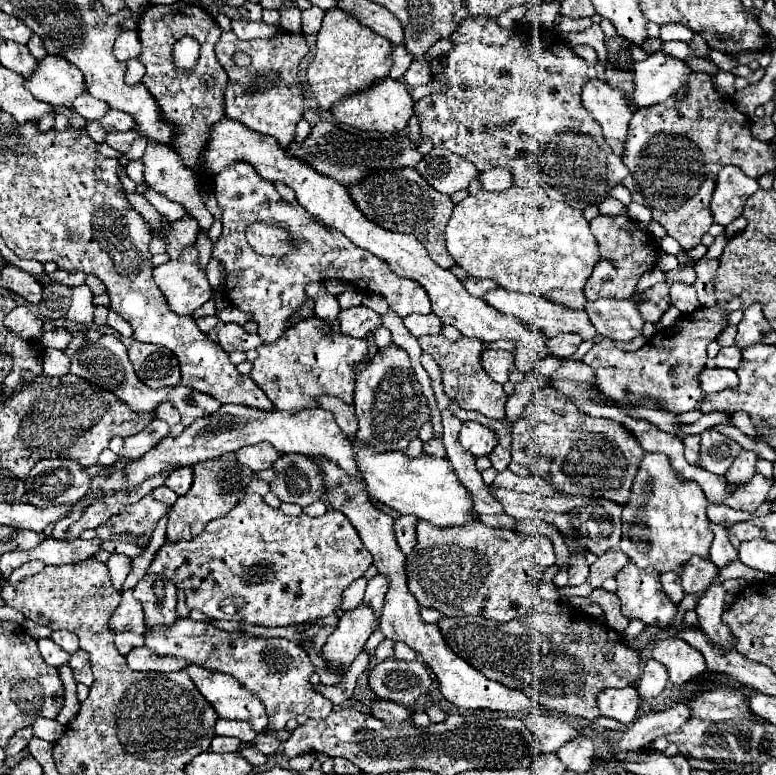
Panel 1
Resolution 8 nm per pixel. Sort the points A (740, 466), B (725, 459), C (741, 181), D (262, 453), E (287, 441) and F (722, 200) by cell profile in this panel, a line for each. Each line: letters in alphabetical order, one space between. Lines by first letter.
A
B
C F
D
E

